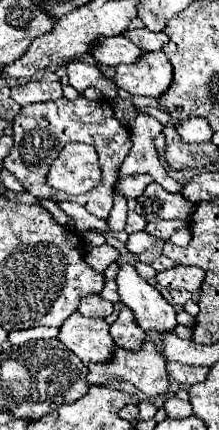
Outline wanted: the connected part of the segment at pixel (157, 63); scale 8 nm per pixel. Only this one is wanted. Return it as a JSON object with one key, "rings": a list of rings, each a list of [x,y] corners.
{"rings":[[[143,52],[137,62],[119,64],[113,76],[115,84],[129,94],[139,96],[161,96],[173,80],[173,68],[167,56],[159,52]]]}

